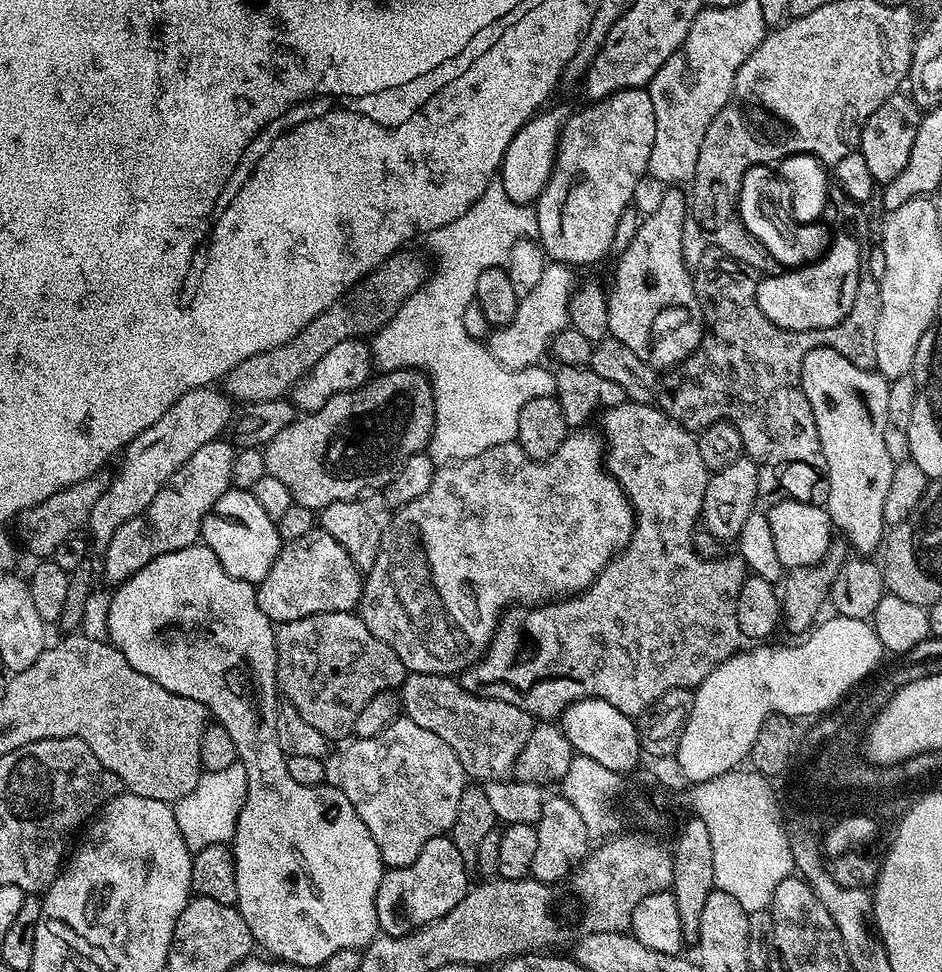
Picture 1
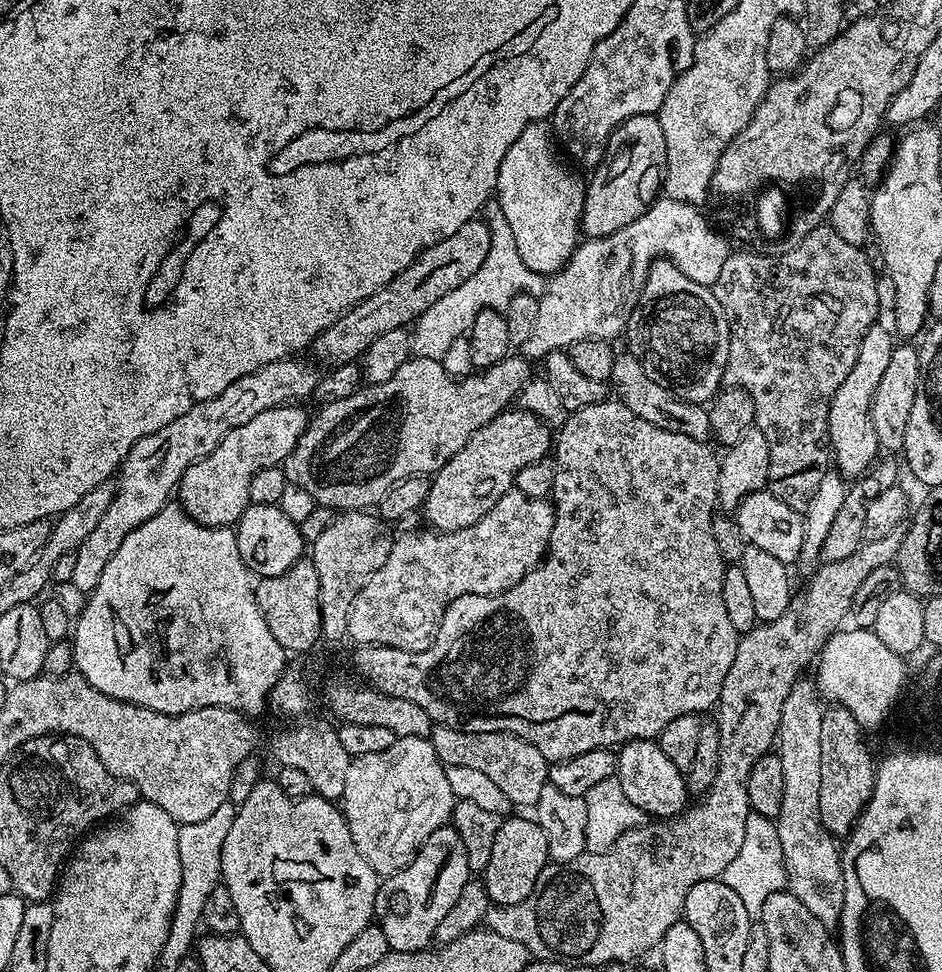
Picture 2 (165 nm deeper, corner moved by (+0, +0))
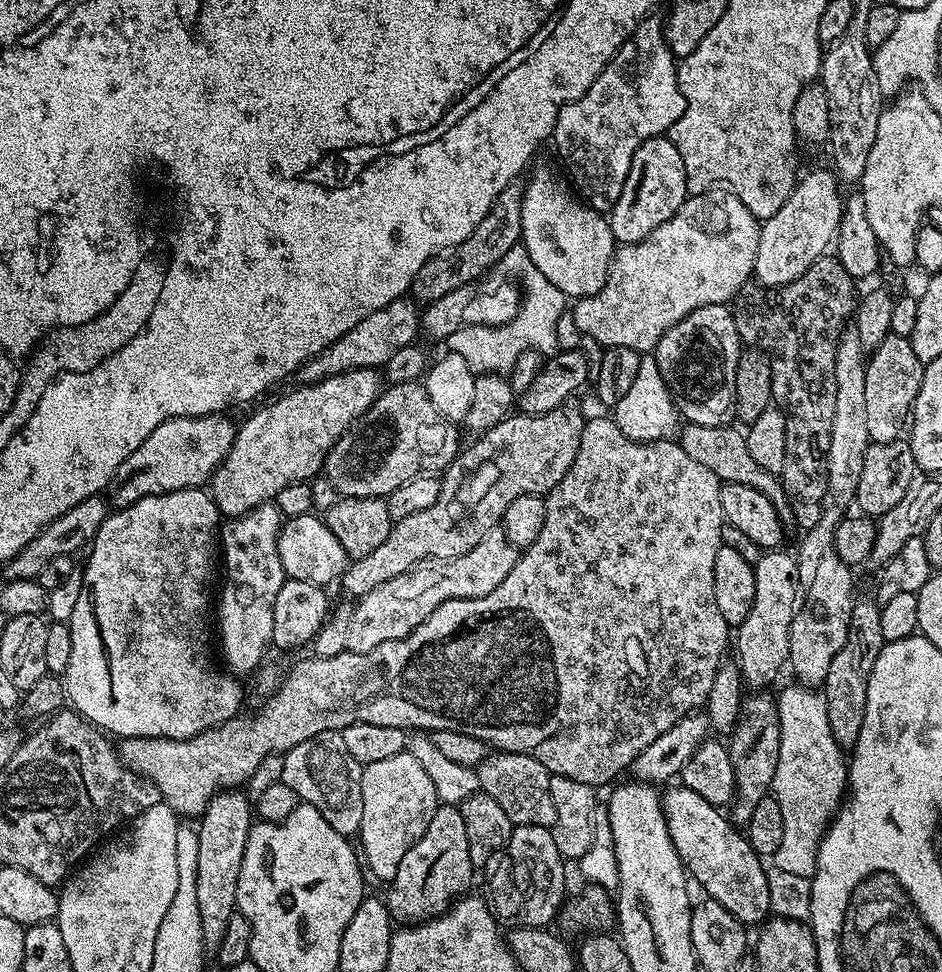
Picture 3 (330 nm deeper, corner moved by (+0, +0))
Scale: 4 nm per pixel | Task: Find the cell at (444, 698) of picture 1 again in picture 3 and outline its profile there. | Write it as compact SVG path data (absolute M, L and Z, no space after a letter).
M497 751L479 761L475 773L480 779L480 791L490 794L490 798L506 810L506 818L510 818L513 825L533 824L551 828L556 821L554 798L550 798L550 773L533 756Z

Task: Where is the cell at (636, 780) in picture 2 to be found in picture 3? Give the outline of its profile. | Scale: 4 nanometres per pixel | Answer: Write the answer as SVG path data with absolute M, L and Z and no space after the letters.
M675 786L662 796L666 826L670 830L670 842L678 850L678 858L691 879L700 883L703 895L718 902L734 914L745 926L760 926L769 919L772 911L766 864L750 846L747 835L724 816L717 805L694 794L694 790Z

